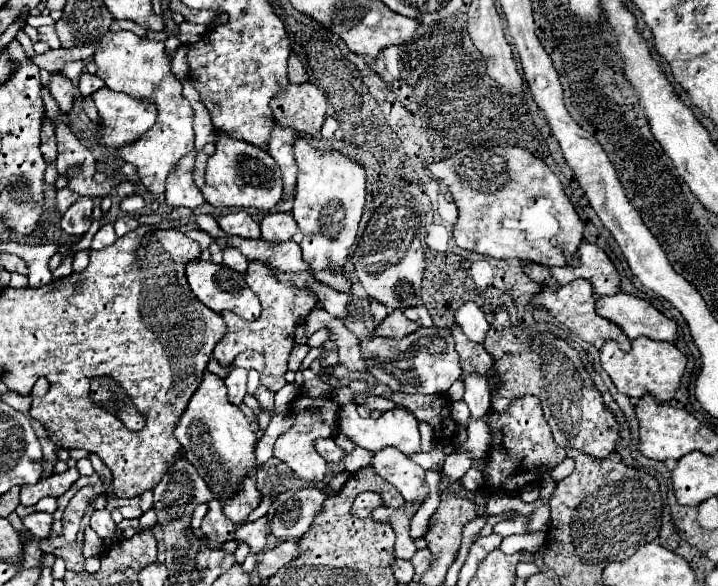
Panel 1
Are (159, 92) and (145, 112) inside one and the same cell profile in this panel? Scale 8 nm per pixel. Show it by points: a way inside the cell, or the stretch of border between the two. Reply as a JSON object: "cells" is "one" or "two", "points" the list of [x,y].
{"cells":"two","points":[[113,90],[128,93],[137,99],[152,99],[157,108],[157,118],[153,128],[149,129],[139,141],[126,147]]}

